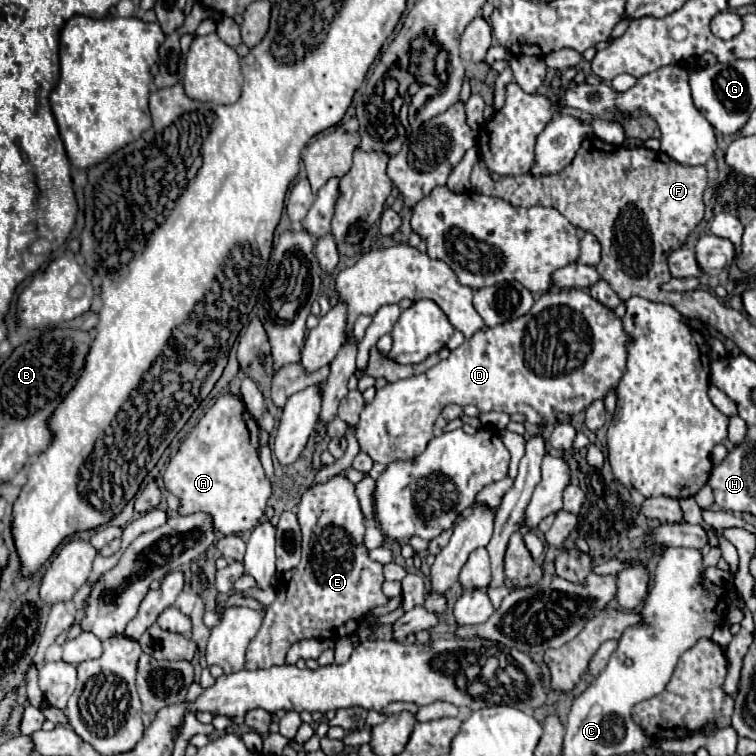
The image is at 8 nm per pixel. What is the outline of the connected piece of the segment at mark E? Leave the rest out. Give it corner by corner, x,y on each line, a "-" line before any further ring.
337,474
325,484
311,486
305,496
301,498
299,512
297,512
301,532
303,532
303,556
301,562
279,576
277,584
277,598
267,608
263,624
257,632
257,636
251,640
247,648
247,662
245,670
259,670
259,668
271,668
285,664
287,650
297,642
305,638
327,638
335,640
343,636
355,634
361,620
377,606
385,606
389,598
381,592
383,584
383,566
379,562
373,562
367,556
367,548
363,546
363,514
359,500
355,496
355,486
343,476

